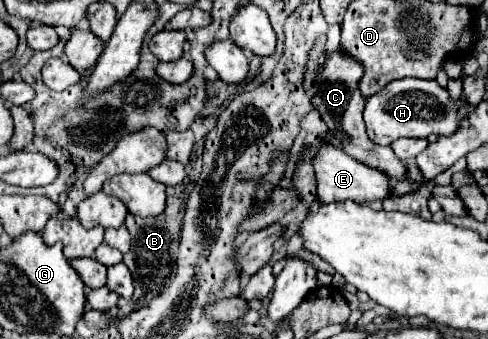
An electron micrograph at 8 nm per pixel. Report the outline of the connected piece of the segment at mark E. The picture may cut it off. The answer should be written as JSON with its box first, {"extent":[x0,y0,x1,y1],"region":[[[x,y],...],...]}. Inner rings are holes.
{"extent":[314,142,390,204],"region":[[[322,142],[316,156],[314,156],[314,172],[318,180],[318,196],[320,204],[330,204],[330,202],[342,202],[342,200],[352,200],[356,204],[370,204],[376,200],[384,200],[390,194],[388,188],[388,178],[380,174],[380,170],[368,170],[362,162],[356,162],[348,154],[344,154],[340,148],[334,144]]]}

